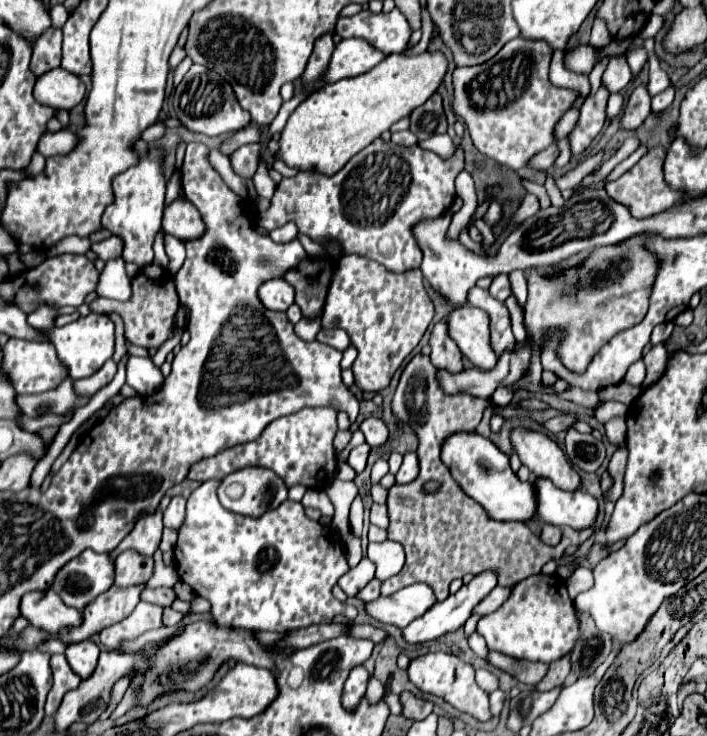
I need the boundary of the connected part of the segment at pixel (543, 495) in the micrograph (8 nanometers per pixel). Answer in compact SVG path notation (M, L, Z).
M535 480L537 516L553 526L571 526L575 530L589 528L597 518L597 500L583 488L579 492L563 492L551 480Z

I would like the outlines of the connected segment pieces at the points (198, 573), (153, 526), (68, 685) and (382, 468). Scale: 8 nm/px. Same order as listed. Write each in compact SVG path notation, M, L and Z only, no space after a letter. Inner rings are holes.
M207 480L191 492L187 500L187 520L179 530L177 546L173 550L175 568L181 582L189 584L199 596L211 602L211 614L215 622L219 626L235 626L255 632L287 632L307 628L311 624L331 622L339 614L353 621L357 609L340 602L331 594L331 588L349 570L339 534L321 522L309 520L303 512L303 506L291 500L285 500L279 508L265 512L259 518L229 512L219 504L219 484L221 480Z
M155 510L151 514L143 514L137 522L131 534L125 536L125 540L111 552L111 558L117 558L123 550L135 548L137 552L145 556L153 556L155 550L159 548L161 534L163 534L163 512Z
M53 654L51 656L51 672L53 672L53 686L47 694L47 704L45 704L45 714L47 716L55 716L55 710L57 710L57 704L63 700L63 696L77 688L81 678L69 668L67 660L63 654Z
M379 459L372 467L371 482L378 484L382 477L389 472L389 465L387 460Z

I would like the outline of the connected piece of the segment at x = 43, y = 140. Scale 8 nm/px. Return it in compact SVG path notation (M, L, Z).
M62 129L56 133L45 132L40 138L38 144L38 151L46 158L55 155L68 154L77 143L77 137L75 134L67 129Z

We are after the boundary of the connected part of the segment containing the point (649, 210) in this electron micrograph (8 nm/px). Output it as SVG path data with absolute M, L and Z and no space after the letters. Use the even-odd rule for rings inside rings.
M655 146L629 172L625 172L621 178L605 184L605 190L609 192L609 196L613 200L629 206L629 210L635 218L647 218L647 216L653 216L657 212L663 212L663 210L671 208L673 204L677 204L683 198L683 192L673 190L671 186L665 184L665 178L663 178L665 154L667 154L667 148Z

